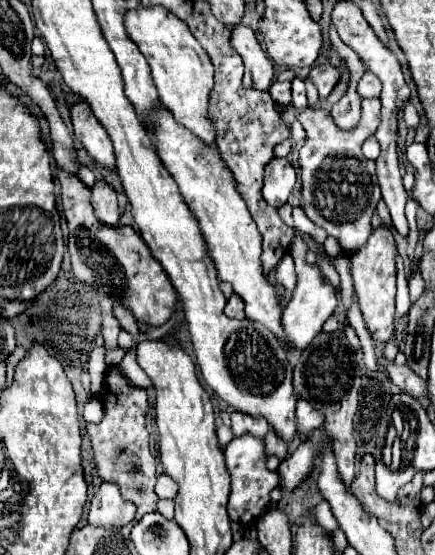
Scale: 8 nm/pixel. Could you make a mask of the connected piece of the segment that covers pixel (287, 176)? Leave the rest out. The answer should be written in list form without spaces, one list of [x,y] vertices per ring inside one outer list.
[[[273,158],[265,166],[265,184],[263,184],[263,198],[269,206],[279,208],[287,202],[293,186],[295,186],[295,168],[287,158]]]

